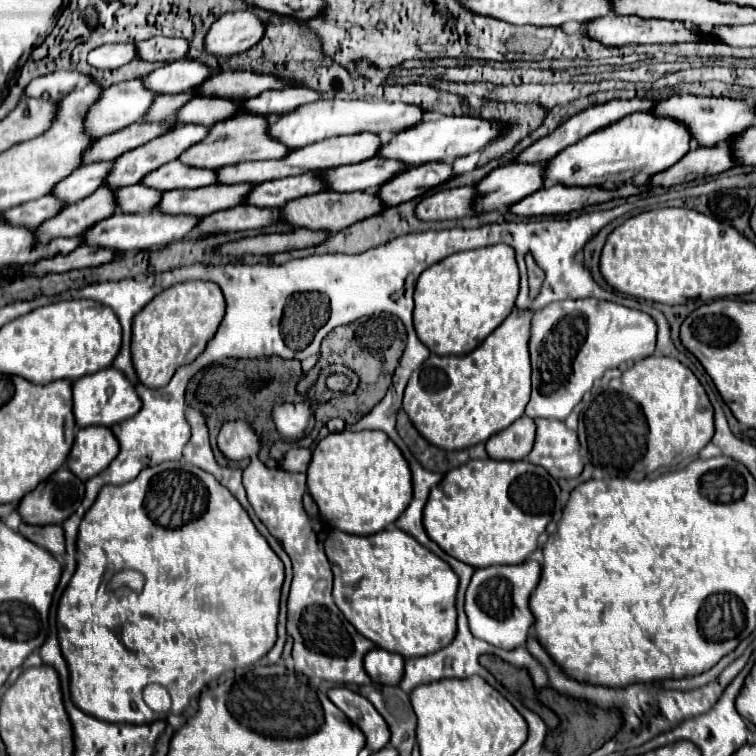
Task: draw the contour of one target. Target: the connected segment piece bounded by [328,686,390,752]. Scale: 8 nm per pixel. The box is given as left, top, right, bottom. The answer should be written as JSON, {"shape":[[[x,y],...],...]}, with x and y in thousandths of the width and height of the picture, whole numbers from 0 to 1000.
{"shape":[[[444,907],[434,915],[434,923],[466,952],[466,958],[471,958],[484,971],[484,987],[492,995],[500,995],[505,987],[516,981],[513,958],[505,952],[503,942],[495,939],[481,921],[455,907]]]}

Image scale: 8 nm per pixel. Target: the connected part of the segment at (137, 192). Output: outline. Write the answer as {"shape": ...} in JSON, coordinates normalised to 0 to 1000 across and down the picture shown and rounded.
{"shape":[[[190,243],[153,249],[156,280],[198,280],[212,272],[214,254],[204,254],[204,249],[193,249]]]}

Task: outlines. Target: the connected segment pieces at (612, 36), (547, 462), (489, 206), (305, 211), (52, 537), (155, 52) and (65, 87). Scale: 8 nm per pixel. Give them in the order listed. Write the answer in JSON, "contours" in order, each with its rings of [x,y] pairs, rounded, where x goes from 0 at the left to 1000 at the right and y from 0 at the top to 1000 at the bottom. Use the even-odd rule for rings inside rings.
{"contours":[[[[799,21],[778,32],[778,48],[802,58],[802,61],[825,61],[825,58],[902,58],[902,56],[952,56],[942,48],[907,37],[902,29],[892,26],[852,25],[847,21]]],[[[706,556],[712,569],[709,569],[709,585],[704,598],[698,601],[698,611],[712,614],[725,622],[728,630],[735,635],[741,632],[762,632],[772,622],[772,606],[767,603],[767,587],[765,587],[765,574],[759,569],[751,569],[746,558],[741,556]]],[[[675,217],[646,230],[632,246],[632,280],[664,278],[712,254],[722,238],[722,217]]],[[[423,254],[423,257],[413,257],[413,259],[399,259],[394,265],[381,267],[378,272],[373,272],[373,283],[376,283],[376,294],[389,296],[389,299],[399,299],[399,302],[410,302],[410,304],[439,304],[439,307],[450,307],[452,302],[460,302],[463,296],[471,296],[474,291],[484,291],[484,286],[497,286],[500,280],[505,280],[505,275],[511,275],[505,270],[505,265],[500,265],[500,257],[495,254],[460,254],[460,257],[447,257],[447,254]]],[[[26,693],[24,704],[29,709],[34,709],[37,714],[42,714],[45,720],[53,720],[71,735],[82,735],[82,730],[87,728],[85,704],[77,693],[66,693],[66,696],[56,696],[56,698],[45,698],[42,693]]],[[[206,48],[190,56],[180,56],[180,66],[183,74],[198,82],[230,82],[238,79],[249,71],[249,53],[246,50],[217,50],[217,48]]],[[[77,93],[77,95],[69,95],[63,101],[42,106],[34,116],[34,127],[50,130],[56,124],[66,124],[69,132],[82,132],[82,127],[90,127],[90,122],[95,122],[98,116],[111,116],[122,106],[124,103],[119,98]]]]}

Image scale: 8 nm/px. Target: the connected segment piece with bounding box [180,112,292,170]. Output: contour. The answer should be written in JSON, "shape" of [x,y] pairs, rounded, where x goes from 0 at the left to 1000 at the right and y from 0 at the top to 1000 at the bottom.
{"shape":[[[317,148],[315,153],[296,159],[294,164],[283,164],[278,169],[278,177],[272,185],[265,190],[249,196],[241,206],[238,214],[257,214],[251,220],[257,222],[278,222],[288,225],[296,220],[310,220],[320,214],[339,214],[339,212],[373,212],[378,209],[386,196],[378,196],[373,188],[368,188],[360,177],[352,177],[352,161],[357,167],[354,153],[341,153],[336,148]]]}

